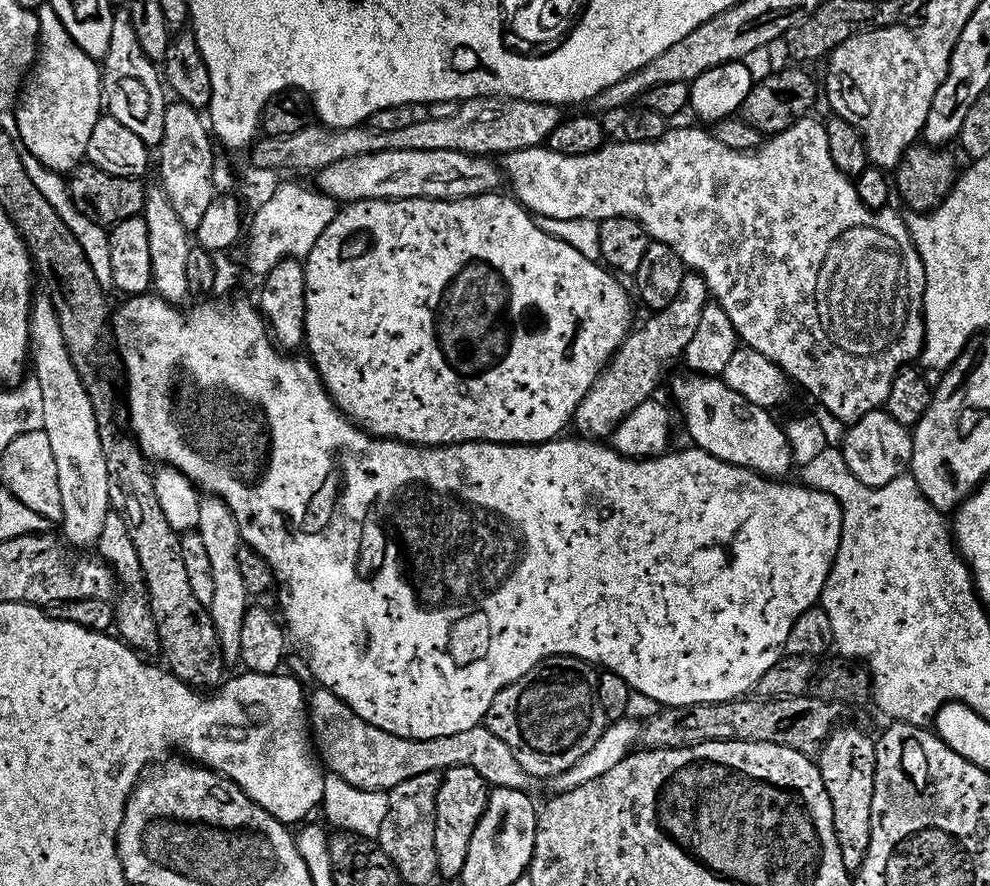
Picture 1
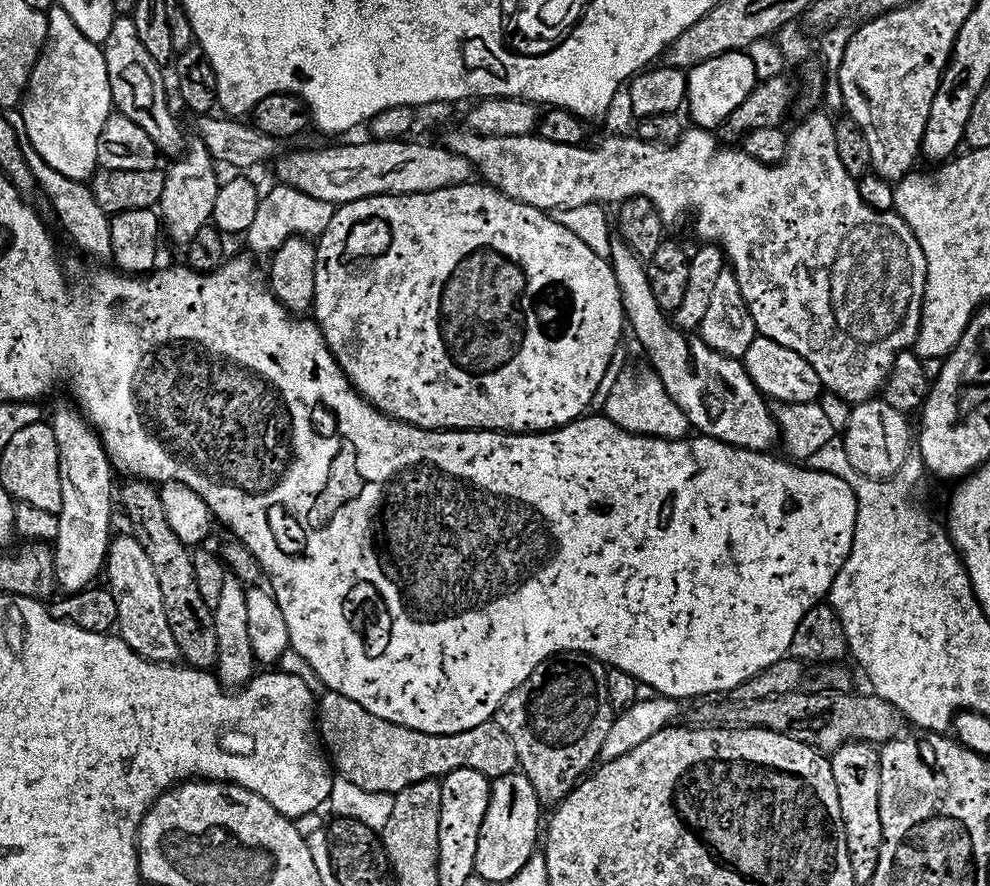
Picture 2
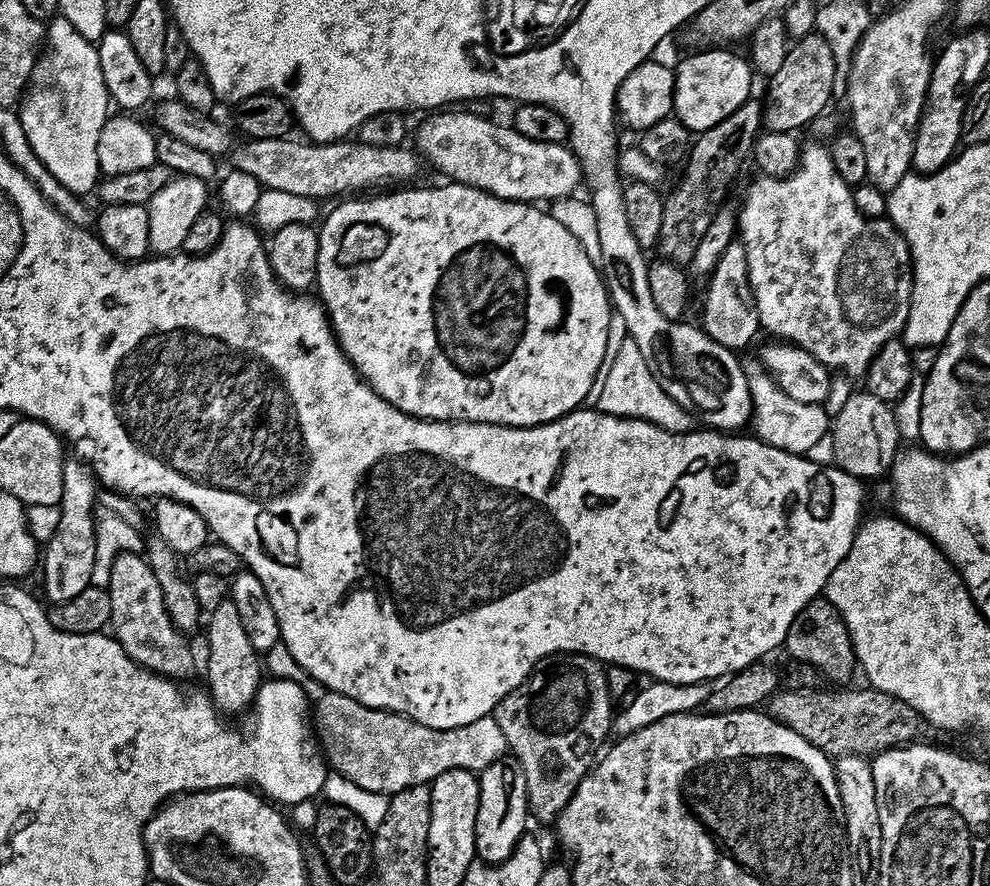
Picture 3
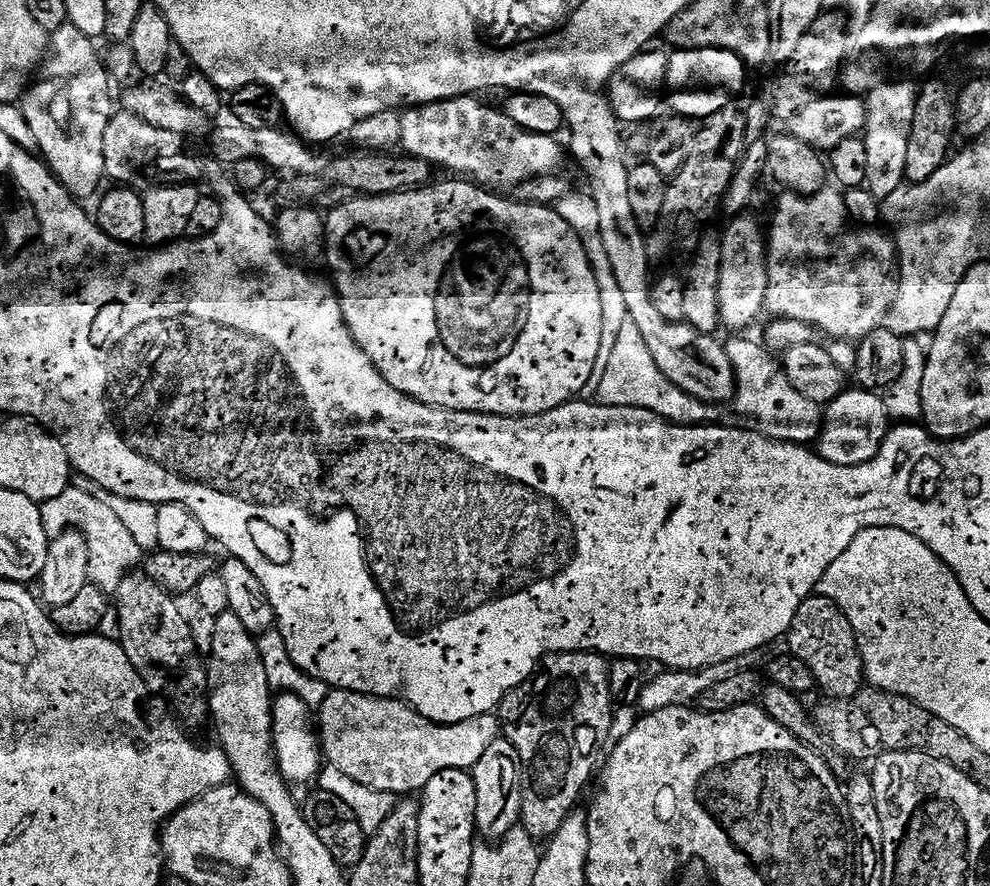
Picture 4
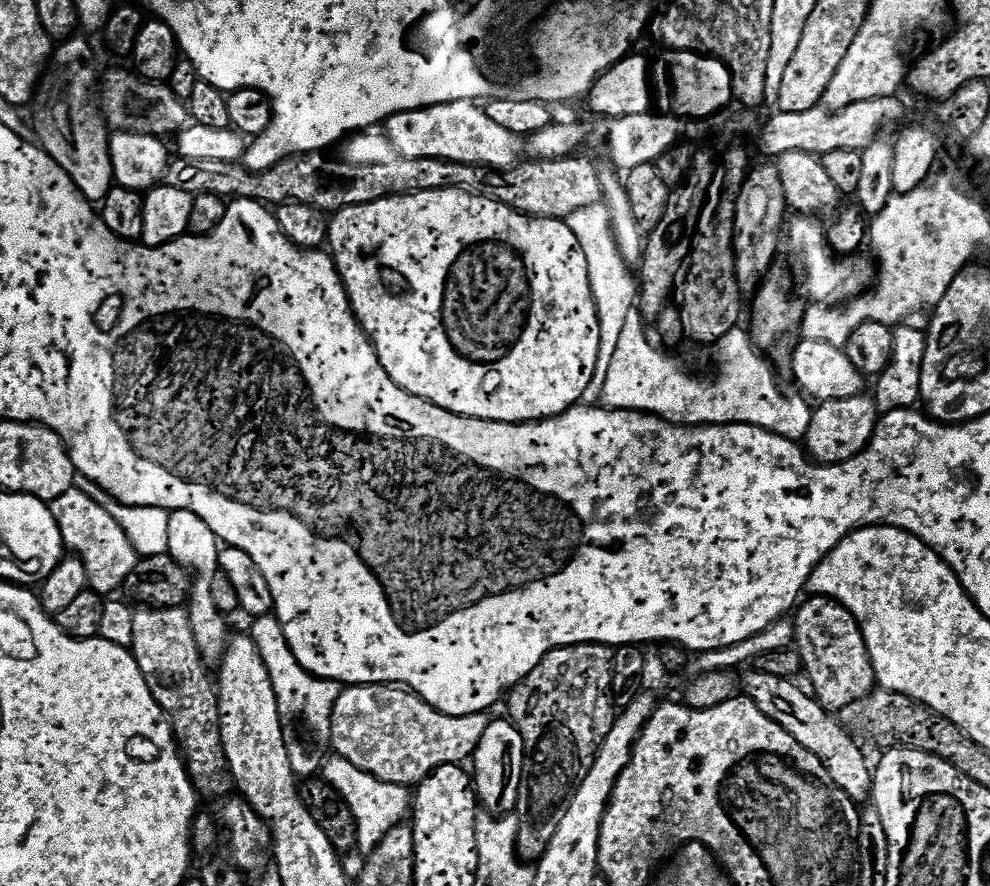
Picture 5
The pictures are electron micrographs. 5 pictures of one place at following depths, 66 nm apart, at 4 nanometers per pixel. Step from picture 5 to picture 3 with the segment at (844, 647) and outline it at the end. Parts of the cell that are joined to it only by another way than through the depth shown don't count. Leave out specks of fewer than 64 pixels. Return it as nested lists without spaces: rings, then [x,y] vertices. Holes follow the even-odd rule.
[[[821,598],[806,606],[802,614],[790,626],[786,652],[793,657],[793,661],[810,666],[818,666],[822,674],[836,686],[844,686],[855,672],[858,672],[858,661],[856,651],[852,645],[852,635],[842,618],[842,614],[826,598]]]

